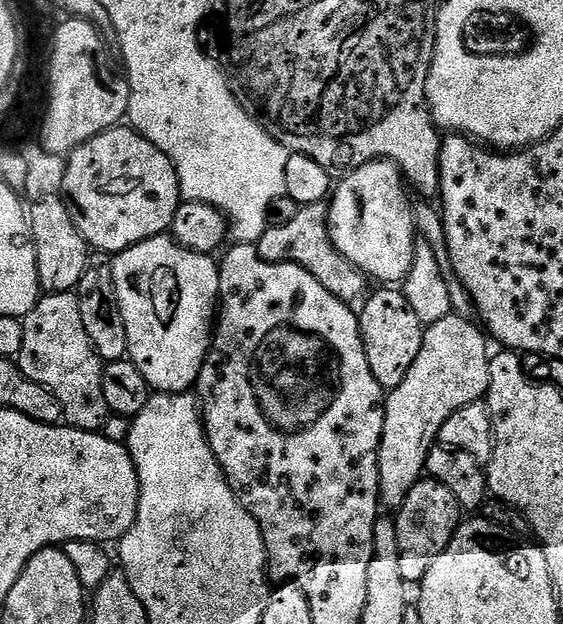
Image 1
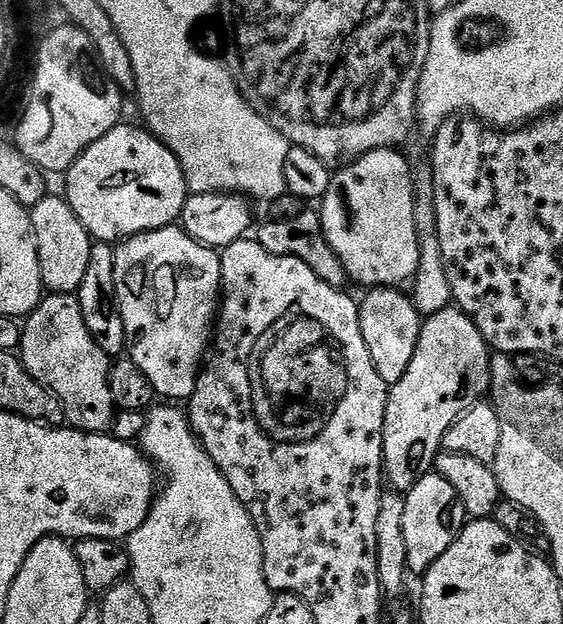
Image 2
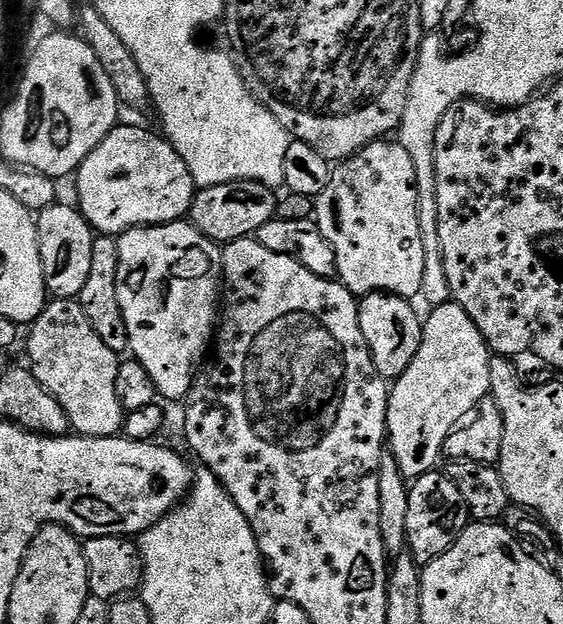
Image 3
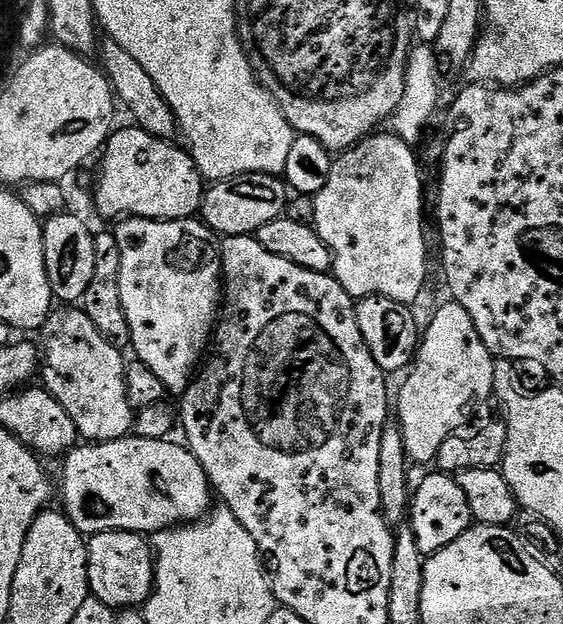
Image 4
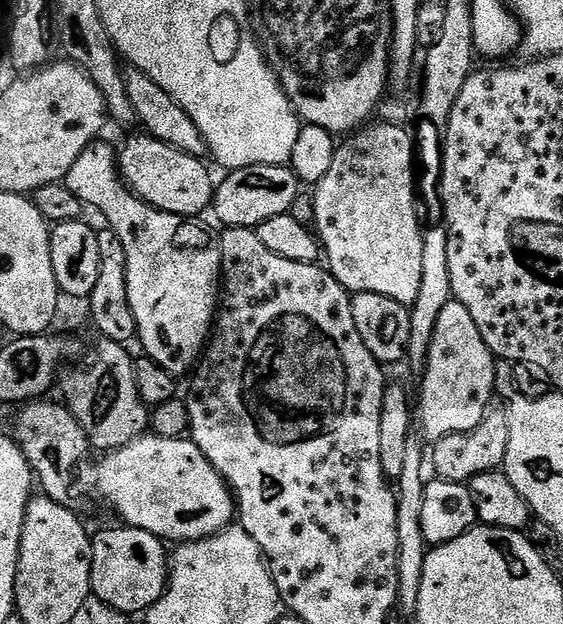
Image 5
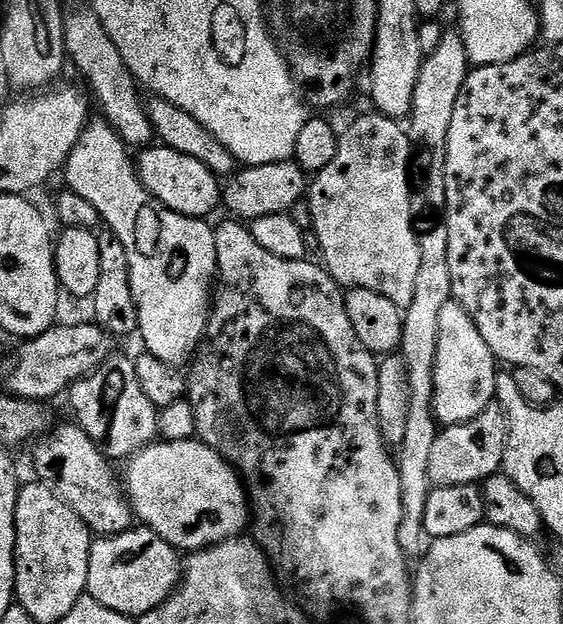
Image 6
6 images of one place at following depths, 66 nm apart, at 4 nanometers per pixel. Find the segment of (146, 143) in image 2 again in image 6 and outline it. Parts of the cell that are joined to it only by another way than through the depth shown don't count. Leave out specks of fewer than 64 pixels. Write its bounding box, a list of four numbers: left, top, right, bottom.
[135,146,221,218]

